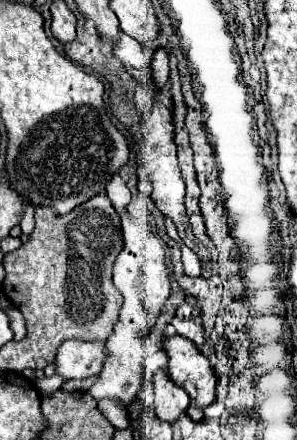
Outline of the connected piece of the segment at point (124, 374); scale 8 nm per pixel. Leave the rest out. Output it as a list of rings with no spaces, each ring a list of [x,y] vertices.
[[[117,209],[121,215],[121,231],[123,231],[123,251],[115,259],[113,265],[113,283],[121,291],[125,303],[119,313],[119,321],[113,329],[113,335],[107,339],[109,357],[105,359],[103,371],[99,379],[89,387],[91,395],[99,395],[97,399],[115,397],[123,405],[129,405],[139,389],[143,377],[143,342],[147,333],[147,299],[167,299],[169,297],[169,275],[165,267],[165,251],[161,247],[161,239],[151,231],[145,223],[135,223],[133,217],[125,209]]]

